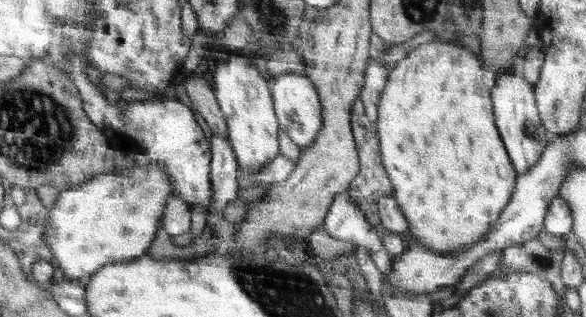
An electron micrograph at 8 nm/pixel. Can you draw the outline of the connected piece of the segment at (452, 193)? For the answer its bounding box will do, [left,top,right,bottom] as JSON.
[376,34,517,254]

